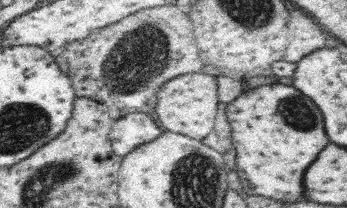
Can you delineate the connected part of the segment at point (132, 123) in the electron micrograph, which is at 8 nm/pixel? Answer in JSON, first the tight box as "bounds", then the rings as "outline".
{"bounds":[110,112,163,158],"outline":[[[135,112],[116,118],[110,133],[112,150],[124,158],[138,147],[155,141],[163,133],[161,131],[147,113]]]}

